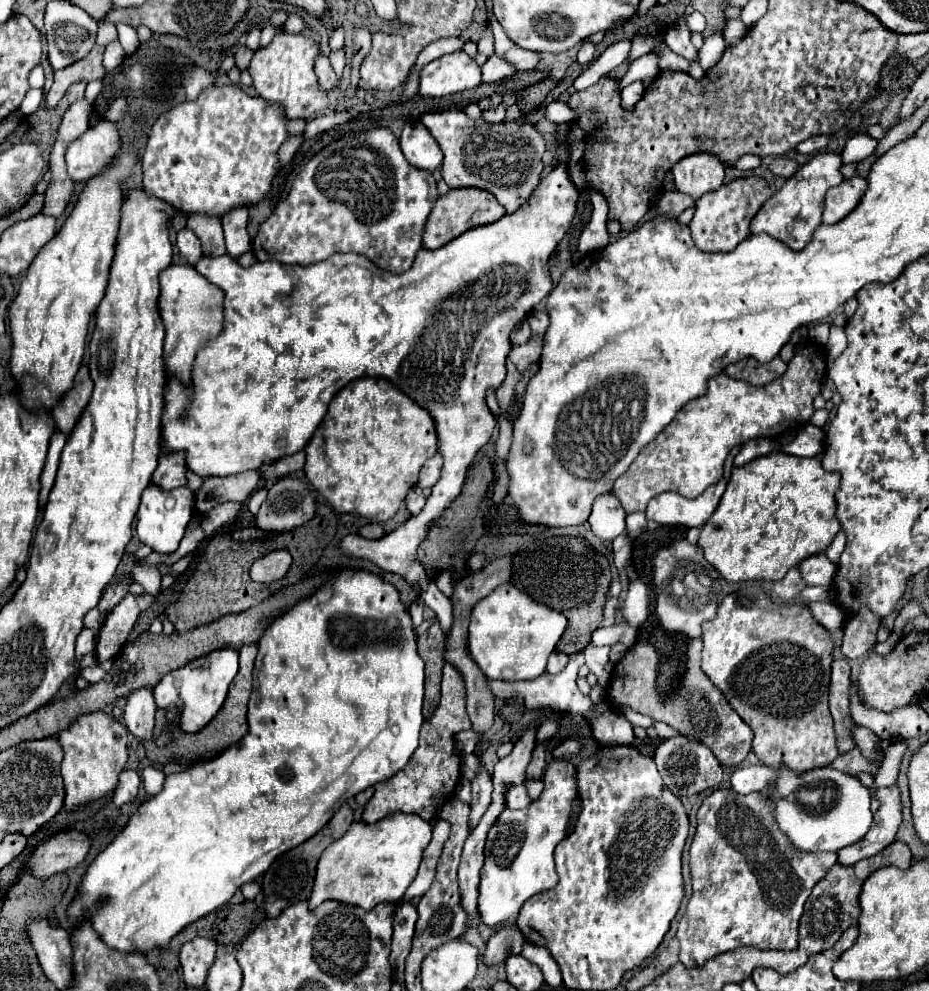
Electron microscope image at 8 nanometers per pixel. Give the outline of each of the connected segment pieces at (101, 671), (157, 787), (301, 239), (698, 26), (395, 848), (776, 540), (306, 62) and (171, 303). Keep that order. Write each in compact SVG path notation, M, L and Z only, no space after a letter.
M113 660L105 661L103 663L97 663L92 667L82 669L81 676L89 683L97 683L107 675L111 670Z
M145 767L143 769L143 785L145 785L147 795L157 795L163 789L163 781L165 781L163 771L159 771L155 767Z
M347 123L343 127L343 137L323 147L305 163L295 177L289 195L281 199L271 217L261 223L253 241L253 253L259 261L275 259L285 265L311 265L333 253L359 253L383 271L395 275L405 273L411 267L415 253L421 249L425 221L437 197L439 193L433 175L407 163L391 129Z
M693 13L693 15L687 17L687 27L691 31L705 31L707 29L707 21L705 21L705 17L701 13Z
M393 813L373 825L353 823L347 833L333 841L317 863L317 875L309 897L309 909L327 899L373 909L383 901L401 901L405 889L417 875L423 849L431 841L431 825L417 815Z
M771 451L765 457L757 457L755 461L749 461L741 467L733 467L731 479L715 513L701 527L697 547L703 551L703 557L721 573L721 577L731 583L761 579L779 581L805 557L825 551L841 529L835 517L835 493L839 483L841 479L837 473L825 471L817 457L803 459L781 451Z
M277 33L273 41L265 49L255 51L251 59L249 75L253 79L255 95L271 105L279 103L287 119L311 119L317 111L329 107L327 93L319 91L317 87L317 77L313 69L317 53L319 43L315 43L311 37Z
M169 265L161 273L161 297L159 309L165 323L165 365L169 373L181 377L181 381L189 381L191 363L197 355L197 349L205 345L205 341L217 337L223 325L223 293L201 277L191 265Z

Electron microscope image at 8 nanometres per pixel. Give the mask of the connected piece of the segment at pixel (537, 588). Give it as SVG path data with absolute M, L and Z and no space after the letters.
M553 535L525 543L519 547L513 559L511 583L529 593L535 601L551 609L561 609L561 613L567 617L567 629L557 643L557 651L567 655L583 651L591 643L591 633L603 619L603 605L611 583L611 569L605 555L601 555L591 547L589 541L581 537Z

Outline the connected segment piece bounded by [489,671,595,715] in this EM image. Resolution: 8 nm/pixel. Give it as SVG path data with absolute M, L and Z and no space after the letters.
M563 671L559 675L549 675L543 673L541 677L537 677L535 681L521 681L521 683L505 683L505 681L489 681L489 685L493 685L493 695L501 697L501 699L509 699L509 697L519 697L525 701L527 711L535 711L535 709L557 709L557 711L569 711L569 713L577 713L577 715L587 715L593 709L593 701L583 695L579 691L579 687L575 685L575 677L571 675L571 671Z

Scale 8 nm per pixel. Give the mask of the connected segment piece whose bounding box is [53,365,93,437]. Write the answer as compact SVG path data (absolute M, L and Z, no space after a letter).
M81 365L79 373L75 377L75 387L53 409L53 419L55 419L57 429L61 433L65 433L67 437L73 433L81 413L85 411L85 405L91 399L91 391L93 391L93 381L89 377L89 369L85 365Z

